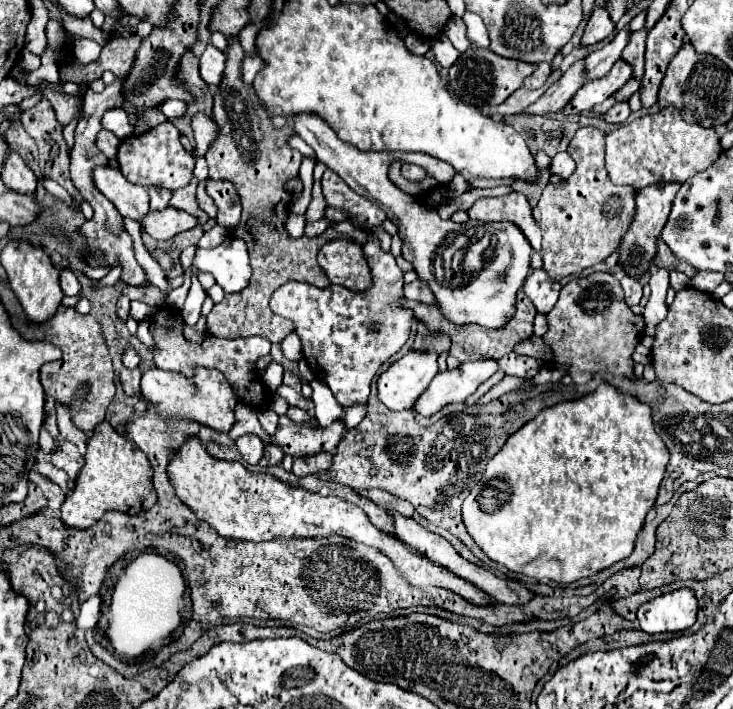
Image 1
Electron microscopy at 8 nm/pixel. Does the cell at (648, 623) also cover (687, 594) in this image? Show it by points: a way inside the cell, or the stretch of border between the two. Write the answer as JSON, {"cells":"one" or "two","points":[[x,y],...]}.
{"cells":"one","points":[[665,608]]}

